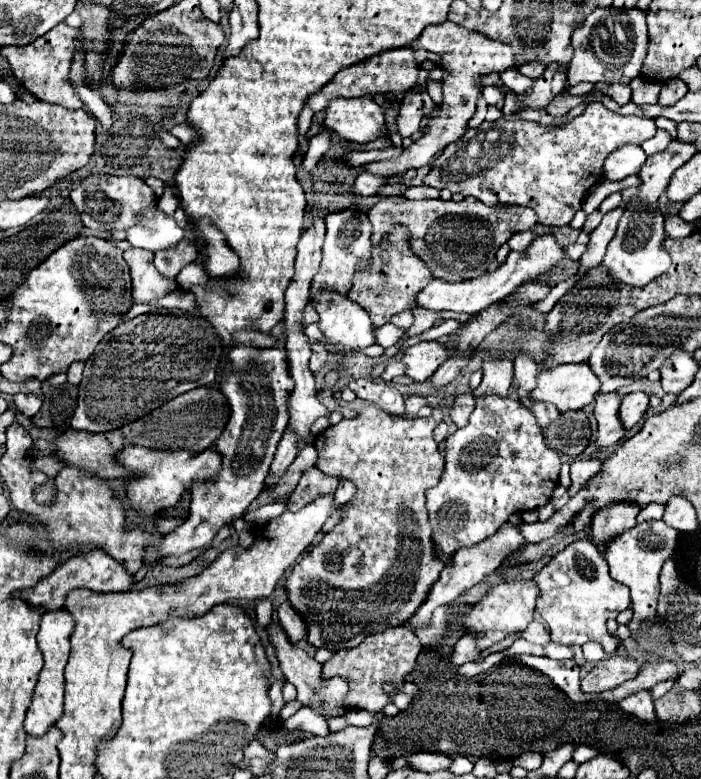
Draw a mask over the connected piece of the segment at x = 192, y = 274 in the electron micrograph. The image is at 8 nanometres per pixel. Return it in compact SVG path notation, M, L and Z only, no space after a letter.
M192 262L192 264L188 264L188 266L184 266L180 270L176 280L178 280L180 288L190 290L194 284L208 284L208 274L206 274L206 270L200 264Z

